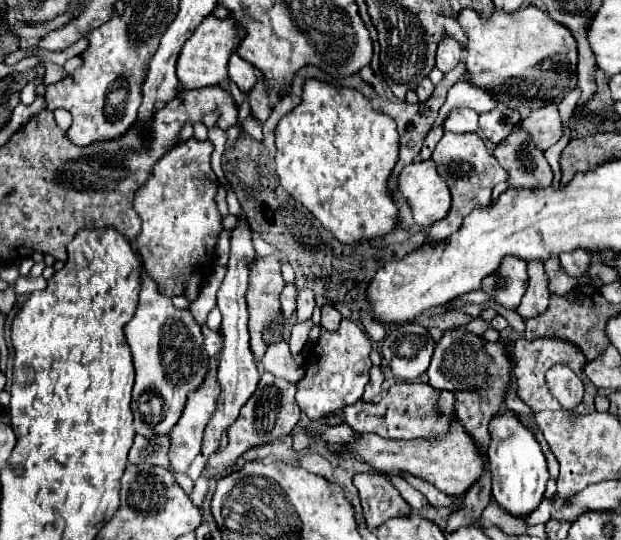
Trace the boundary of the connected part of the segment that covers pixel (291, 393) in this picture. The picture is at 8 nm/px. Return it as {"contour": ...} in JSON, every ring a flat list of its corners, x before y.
{"contour":[[263,372,255,394,241,408,239,418,229,426,229,442,227,442,227,446,219,448,217,452,213,452,209,456,209,462,207,462,205,470,203,470,203,476,211,480,213,476,219,476,229,466,233,466,237,462,237,458,241,454,245,454,247,450,263,446,263,444,271,444,275,440,281,440,281,438,289,436,293,432,293,428,297,426,299,414,301,414,301,410,299,410,299,406,295,402,295,384,291,384,287,380,281,380,281,378,275,378,269,372]]}

